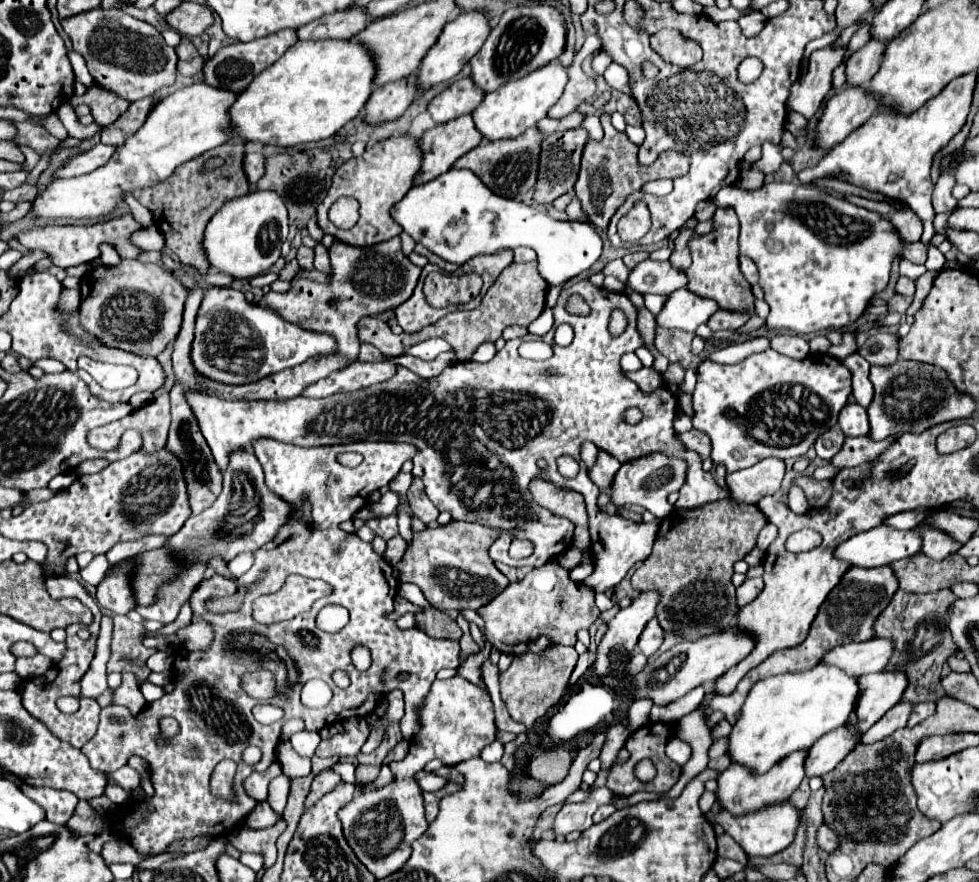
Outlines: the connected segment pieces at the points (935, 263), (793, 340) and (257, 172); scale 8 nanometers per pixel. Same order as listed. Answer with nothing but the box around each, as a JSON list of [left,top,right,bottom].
[[925,246,945,272],[771,334,809,358],[243,154,265,184]]

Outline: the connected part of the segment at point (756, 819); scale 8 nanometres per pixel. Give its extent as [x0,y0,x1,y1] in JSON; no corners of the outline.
[711,800,801,858]

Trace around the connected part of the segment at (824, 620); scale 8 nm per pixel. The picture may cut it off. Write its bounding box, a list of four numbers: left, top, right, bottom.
[711,566,899,722]

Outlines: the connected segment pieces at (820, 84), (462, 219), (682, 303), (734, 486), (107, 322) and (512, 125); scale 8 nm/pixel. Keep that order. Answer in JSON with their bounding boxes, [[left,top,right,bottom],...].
[[787,46,843,120],[391,168,603,287],[657,290,717,332],[727,458,785,504],[81,260,187,356],[471,60,569,140]]

